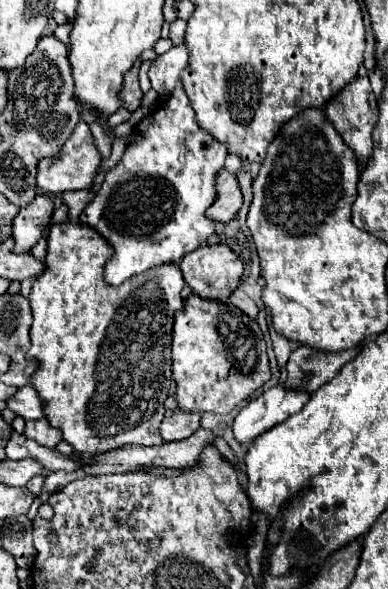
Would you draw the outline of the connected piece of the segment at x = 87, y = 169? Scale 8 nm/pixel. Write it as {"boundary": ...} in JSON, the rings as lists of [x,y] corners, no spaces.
{"boundary":[[[81,120],[77,124],[77,128],[73,130],[71,138],[61,148],[59,156],[49,158],[49,160],[41,160],[41,166],[37,172],[39,188],[45,194],[63,194],[65,190],[89,190],[93,186],[95,176],[97,176],[99,164],[101,164],[101,152],[95,146],[95,140],[93,140],[93,134],[91,134],[87,122]]]}

